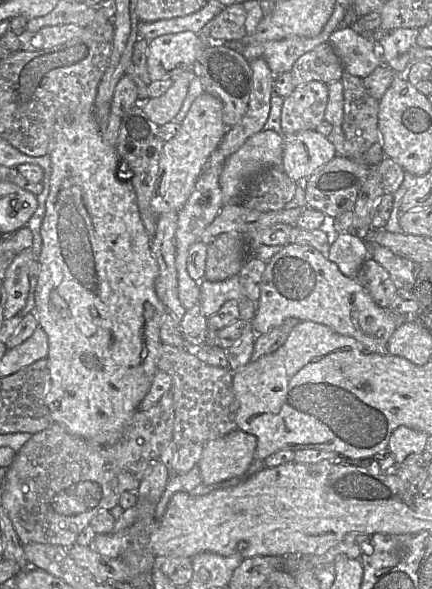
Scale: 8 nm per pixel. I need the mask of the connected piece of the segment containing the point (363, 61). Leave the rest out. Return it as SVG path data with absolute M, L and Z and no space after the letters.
M341 25L329 37L328 42L334 48L340 58L345 72L360 78L370 75L382 62L380 55L380 44L374 42L370 36L362 31L357 31L350 26Z

